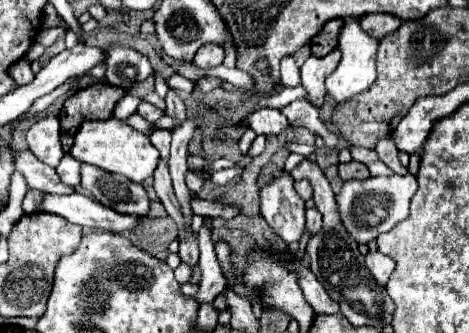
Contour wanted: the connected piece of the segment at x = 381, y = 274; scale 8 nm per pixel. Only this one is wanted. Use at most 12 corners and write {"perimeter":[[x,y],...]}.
{"perimeter":[[369,252],[365,266],[379,286],[385,286],[395,260]]}

